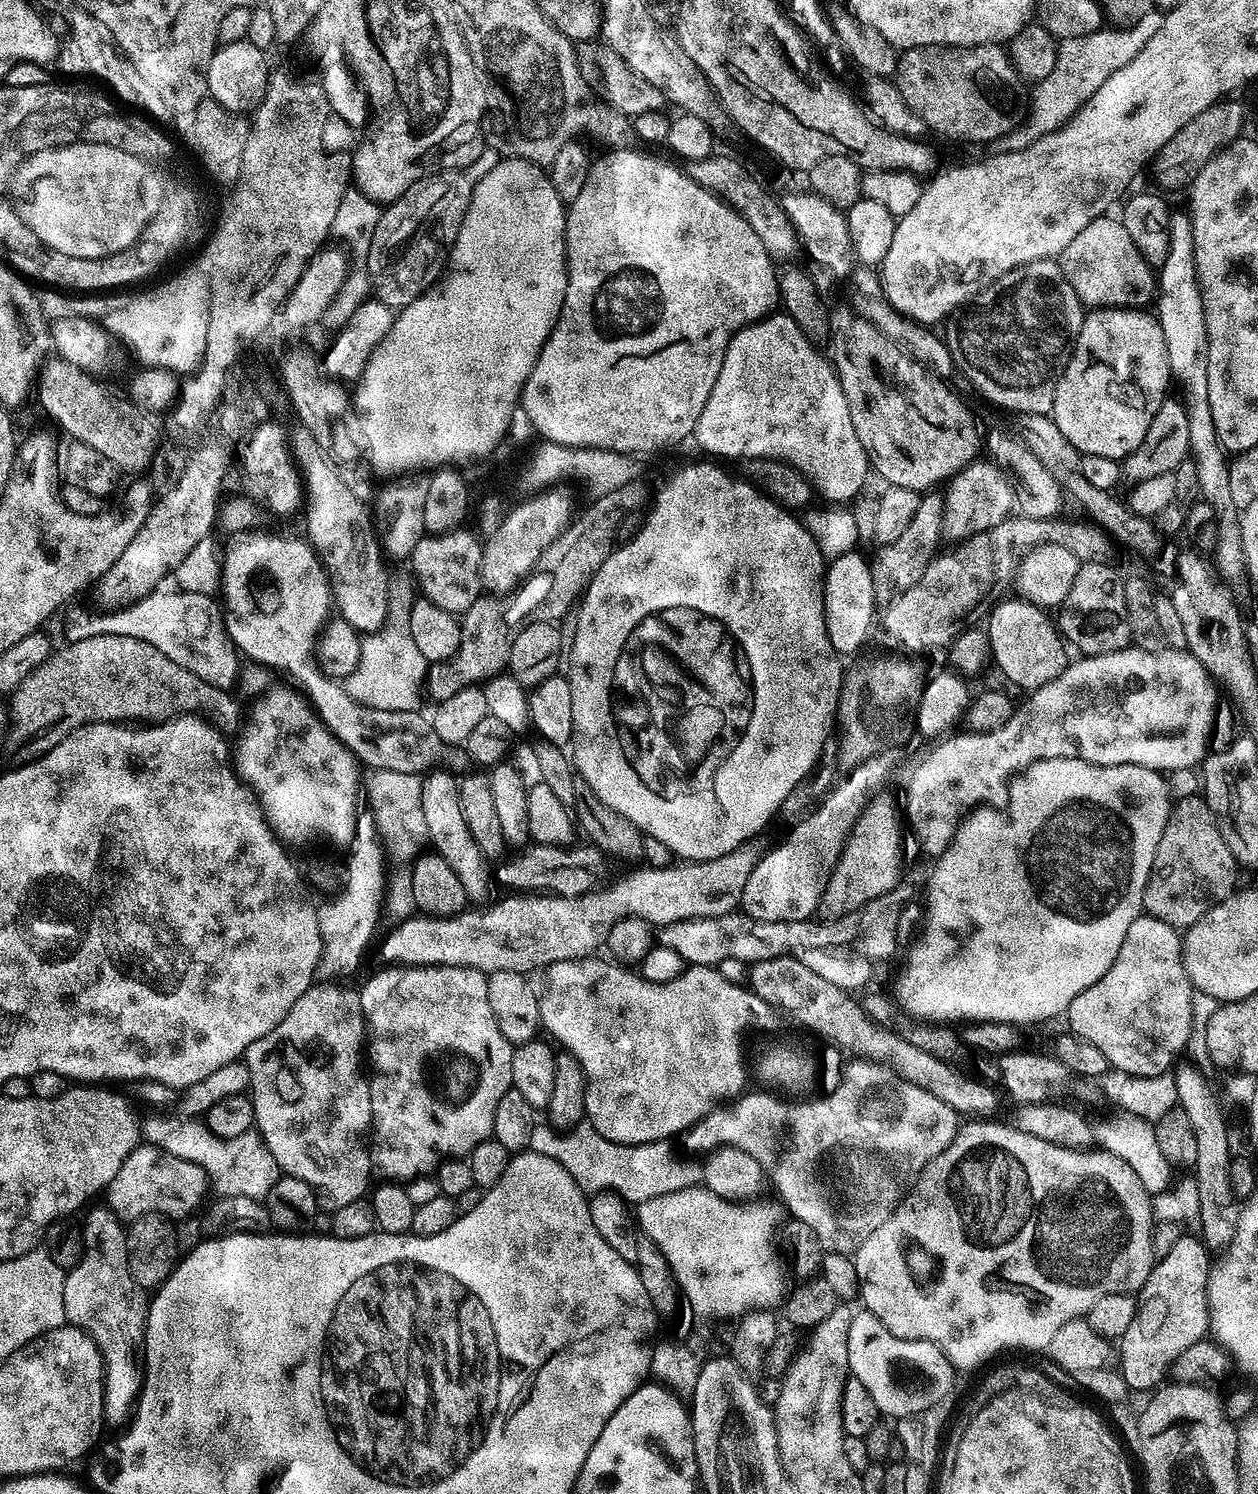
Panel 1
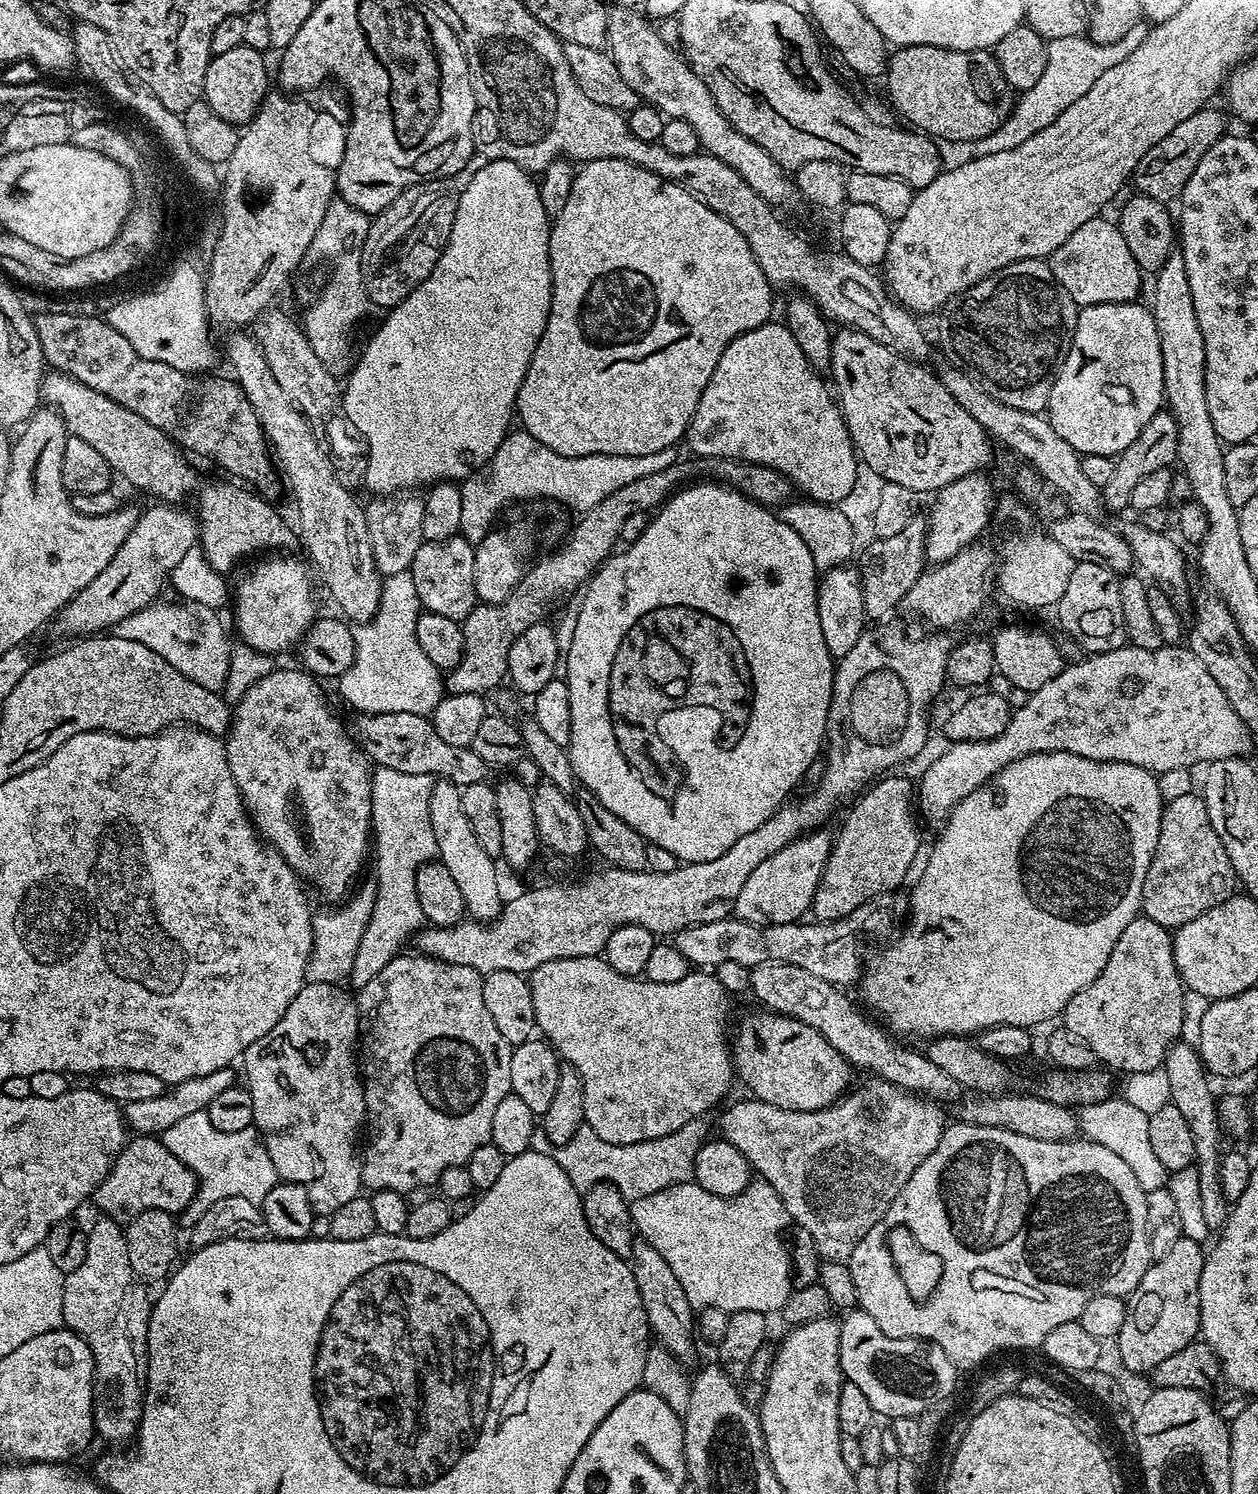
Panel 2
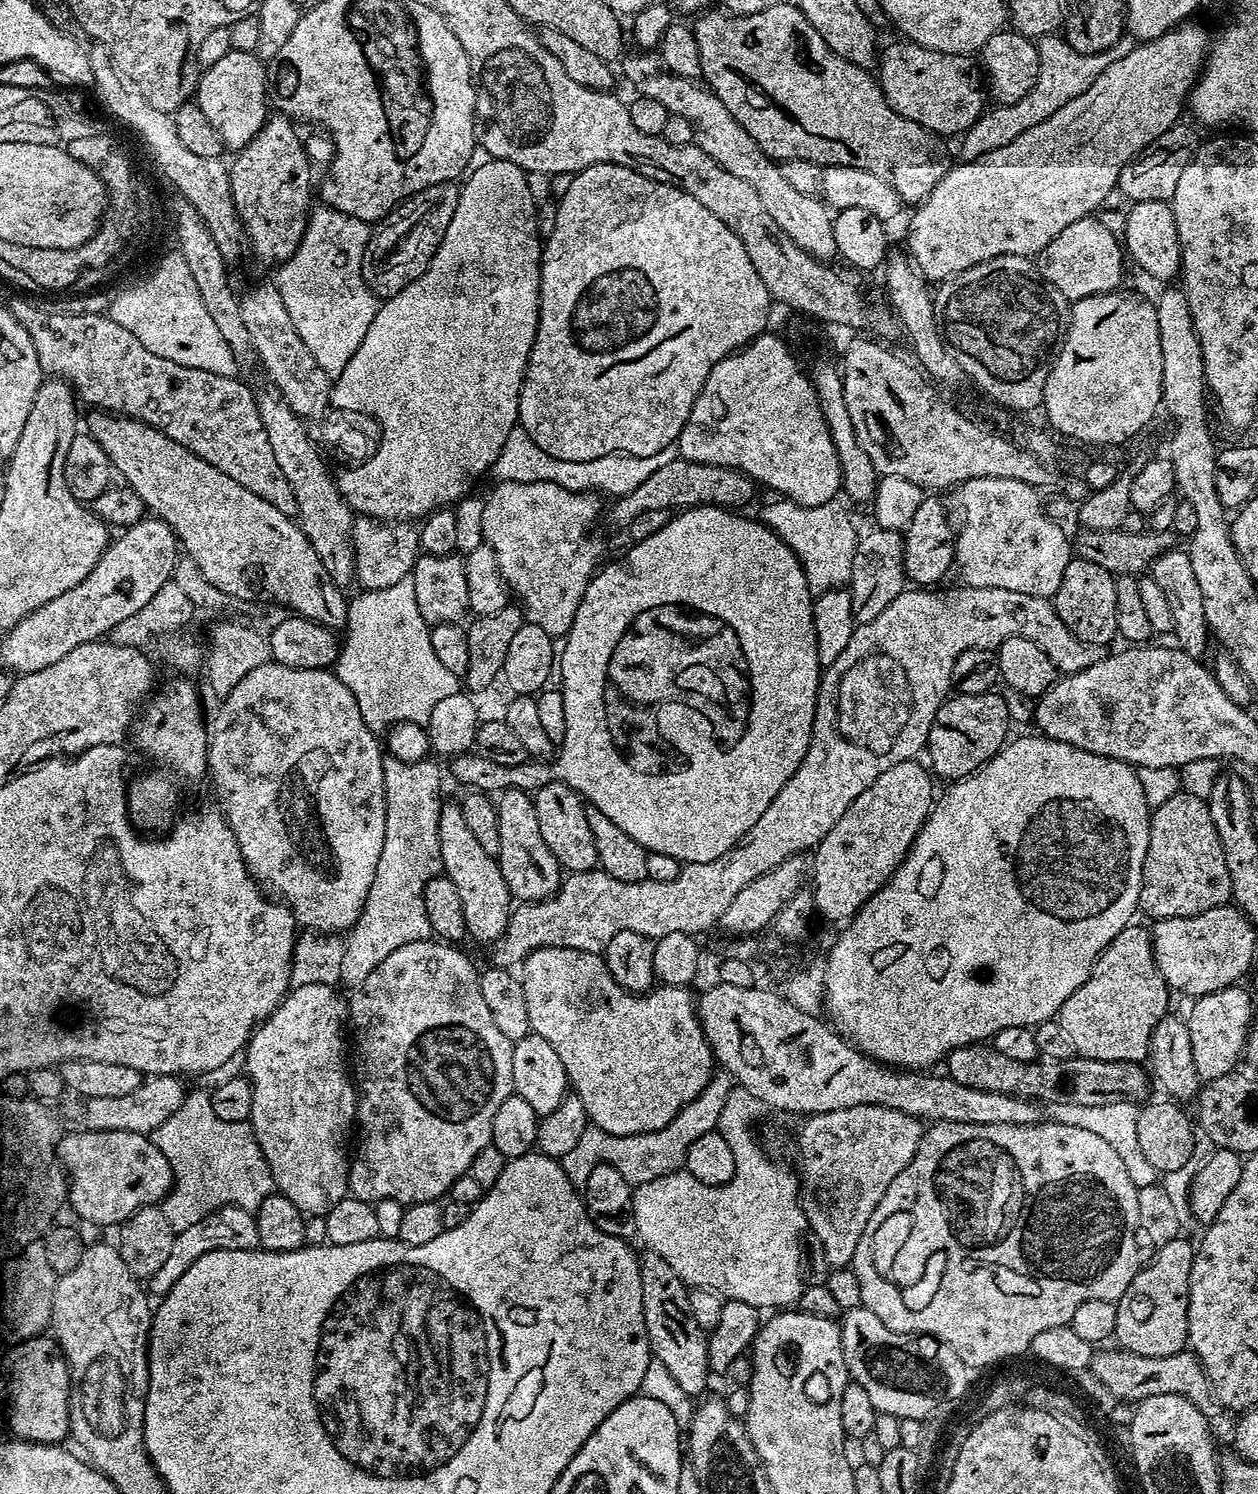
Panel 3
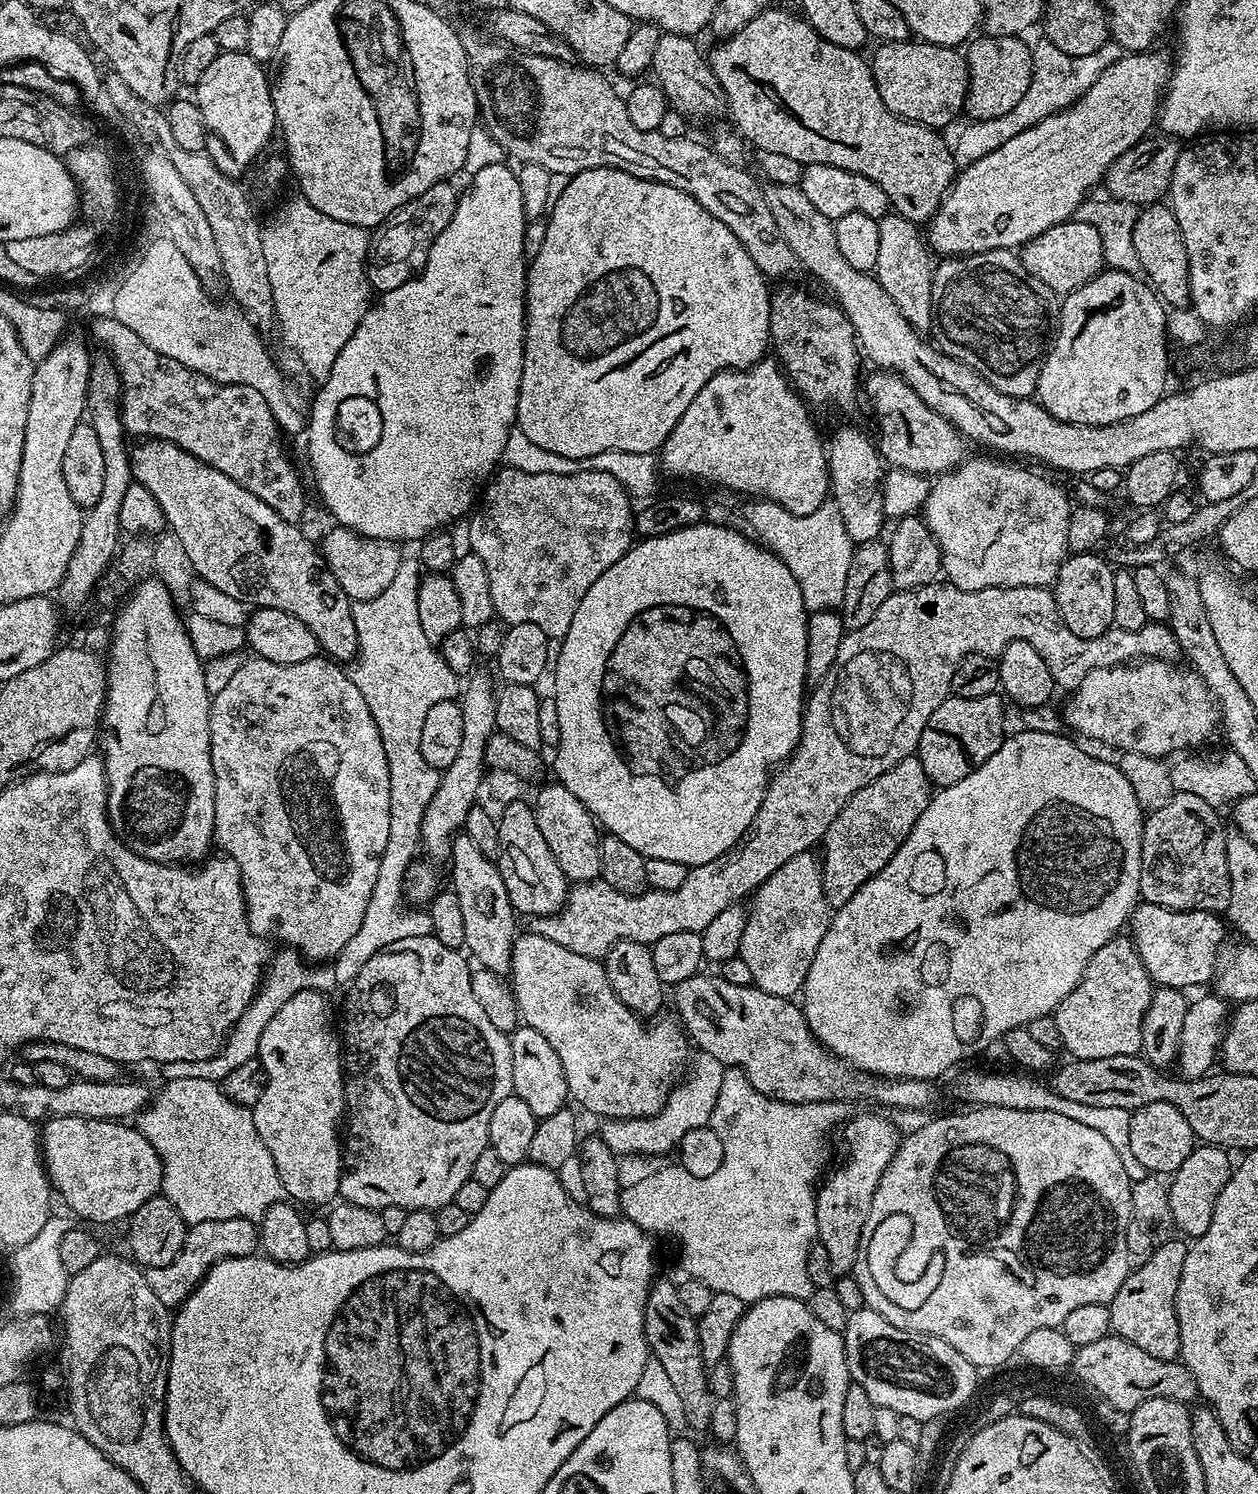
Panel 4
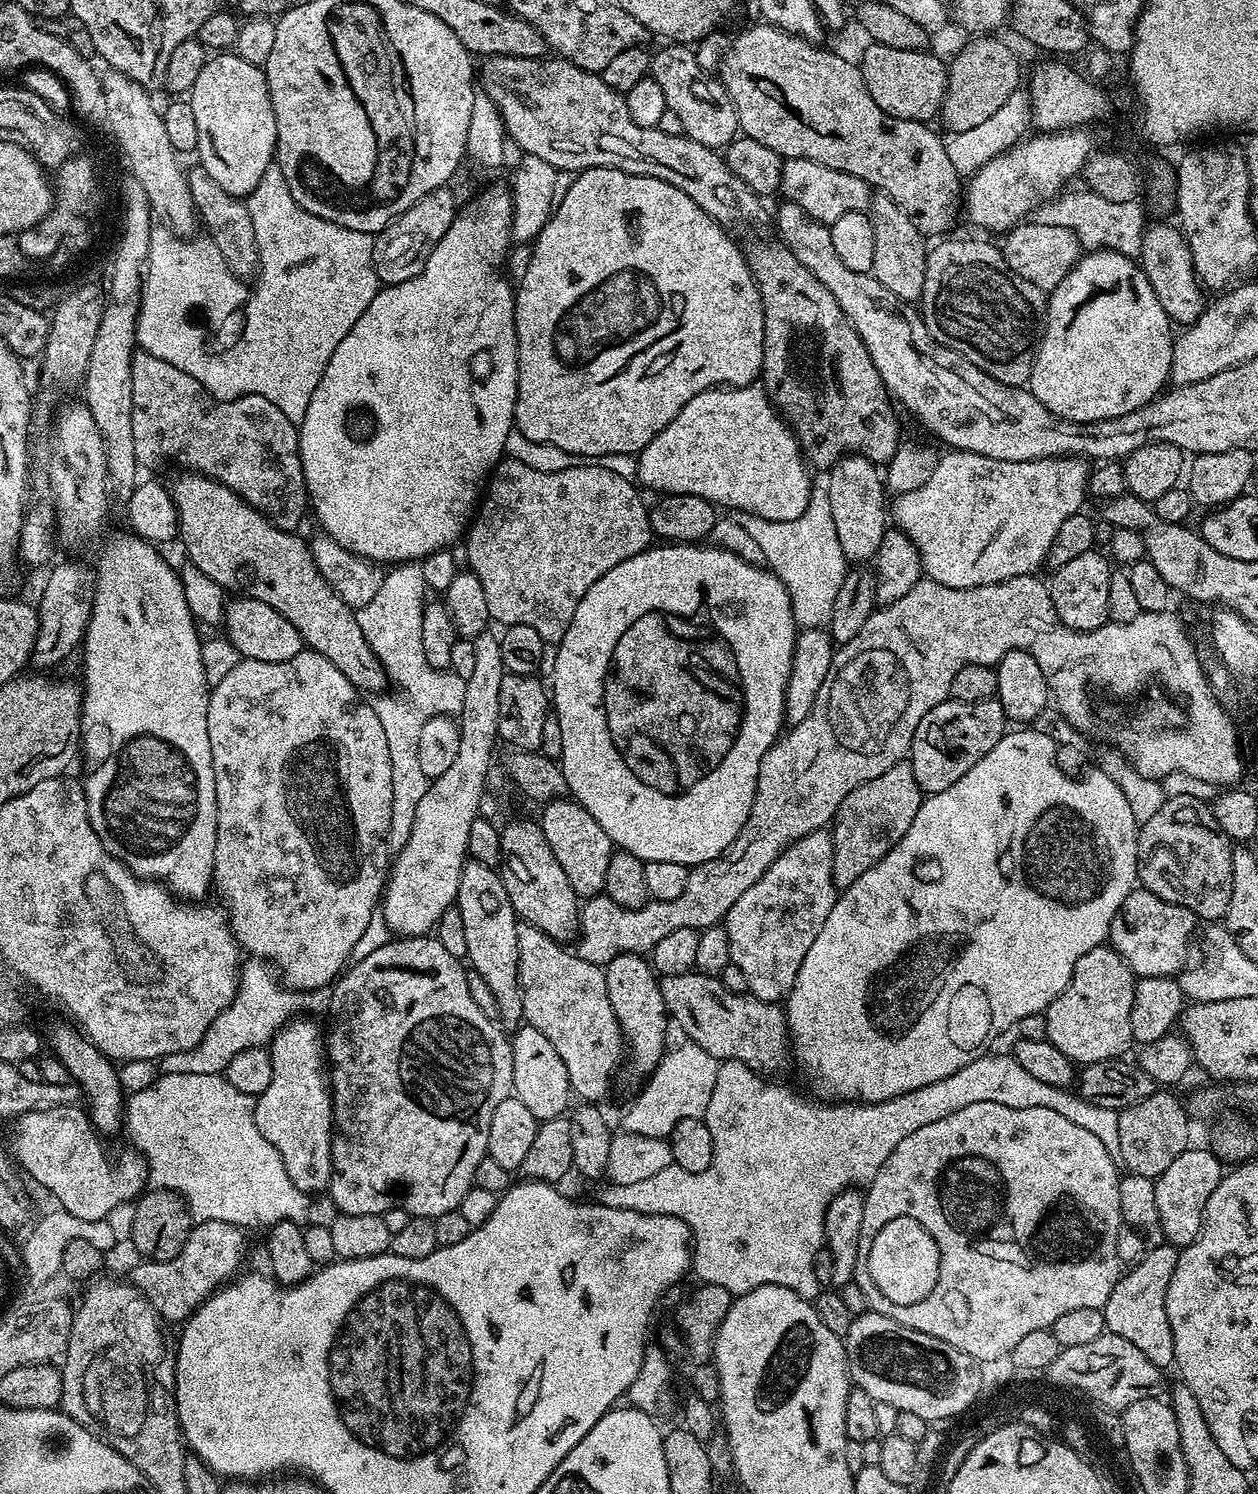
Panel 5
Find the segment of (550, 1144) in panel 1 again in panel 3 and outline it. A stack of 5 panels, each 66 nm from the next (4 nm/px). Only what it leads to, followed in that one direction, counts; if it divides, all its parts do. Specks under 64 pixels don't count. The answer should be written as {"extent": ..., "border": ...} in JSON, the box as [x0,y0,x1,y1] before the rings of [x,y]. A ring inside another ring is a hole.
{"extent":[562,1070,733,1190],"border":[[[723,1070],[717,1071],[702,1094],[691,1100],[669,1124],[662,1126],[662,1130],[643,1132],[637,1136],[615,1136],[606,1134],[601,1128],[587,1127],[574,1150],[562,1159],[566,1178],[577,1190],[583,1189],[586,1178],[590,1178],[590,1170],[594,1170],[599,1163],[614,1166],[614,1170],[618,1170],[618,1174],[622,1174],[622,1178],[633,1186],[681,1171],[686,1154],[696,1139],[702,1138],[702,1134],[717,1131],[722,1106],[726,1106],[726,1098],[732,1093],[733,1087],[732,1077]]]}

